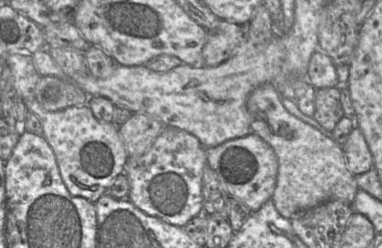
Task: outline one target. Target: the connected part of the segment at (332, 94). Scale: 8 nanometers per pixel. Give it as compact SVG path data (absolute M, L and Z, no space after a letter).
M339 87L316 89L313 118L329 131L333 131L345 116Z

